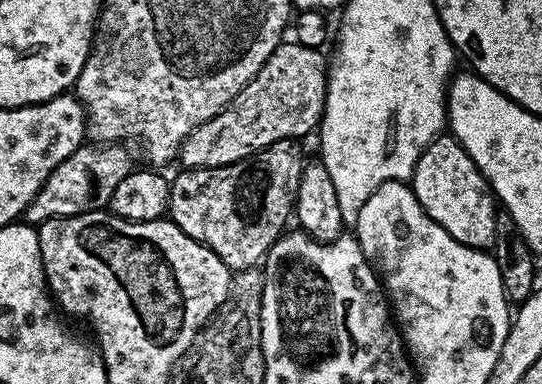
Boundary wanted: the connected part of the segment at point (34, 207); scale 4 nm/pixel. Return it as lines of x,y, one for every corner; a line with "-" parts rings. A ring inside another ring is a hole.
82,145
60,165
55,165
51,177
43,181
39,193
27,205
24,222
40,225
52,219
66,219
72,215
82,215
88,211
108,208
115,185
123,181
134,170
135,163
129,160
126,148
121,145

